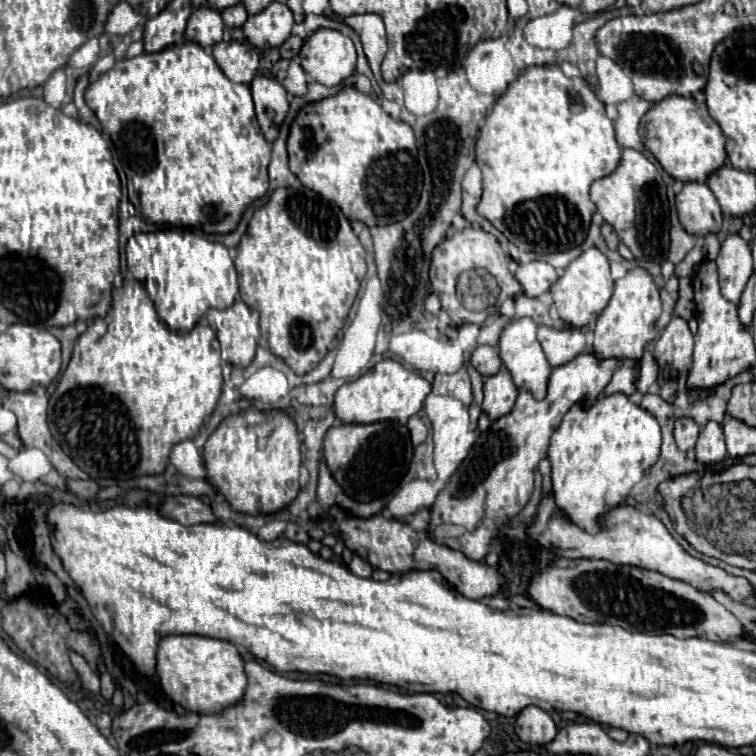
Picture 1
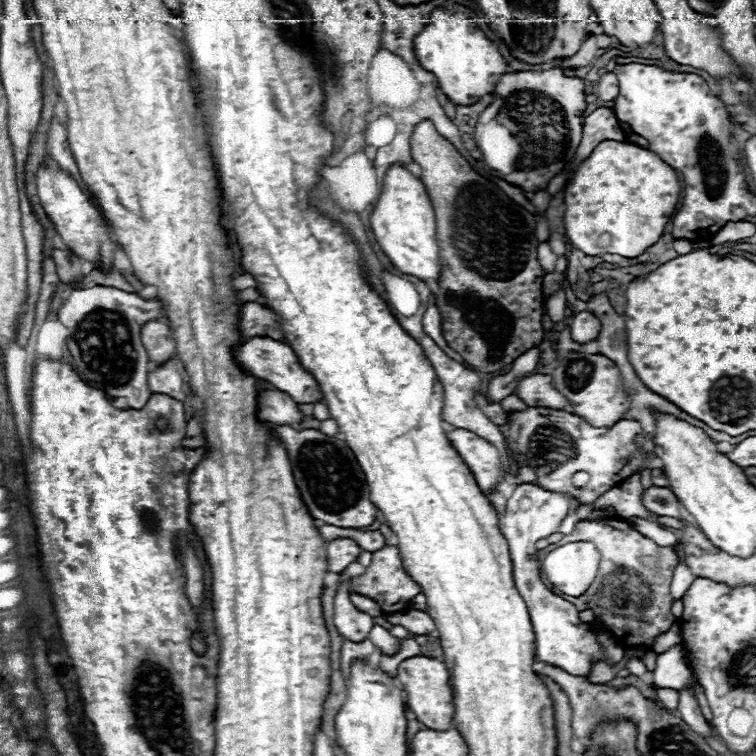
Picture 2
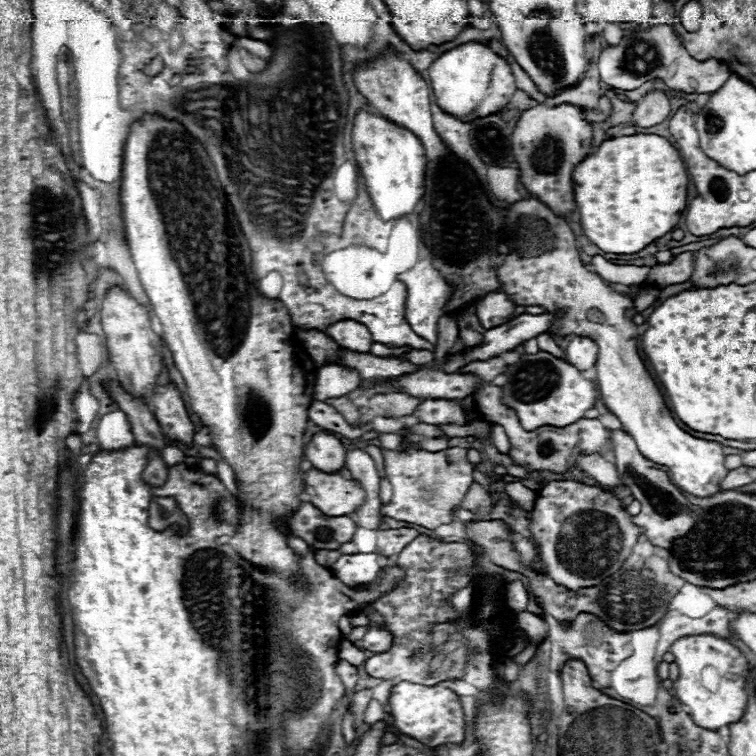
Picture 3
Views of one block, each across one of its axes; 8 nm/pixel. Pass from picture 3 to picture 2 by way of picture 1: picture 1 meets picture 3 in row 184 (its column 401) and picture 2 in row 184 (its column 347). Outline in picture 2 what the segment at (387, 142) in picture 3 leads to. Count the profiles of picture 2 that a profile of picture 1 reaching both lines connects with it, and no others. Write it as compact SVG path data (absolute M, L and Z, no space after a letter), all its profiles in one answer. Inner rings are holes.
M398 164L384 178L378 204L376 204L376 208L374 208L372 216L370 216L370 226L374 230L374 236L376 236L382 252L390 258L390 262L400 272L412 274L418 280L438 280L440 278L440 274L442 274L442 262L440 262L440 246L438 246L438 238L436 238L434 208L432 208L432 202L430 202L430 198L426 194L424 184L408 168L400 168L400 164Z

